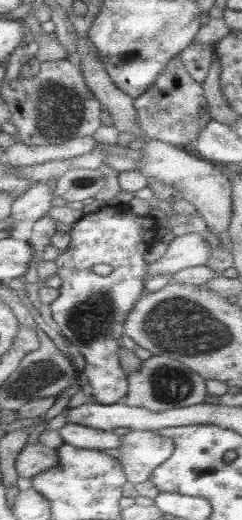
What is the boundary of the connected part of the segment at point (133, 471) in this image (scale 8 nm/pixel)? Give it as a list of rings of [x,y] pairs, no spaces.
[[[134,430],[121,436],[121,444],[117,450],[119,450],[117,459],[124,479],[135,485],[149,478],[151,471],[171,454],[173,444],[169,438],[163,437],[155,430]]]

